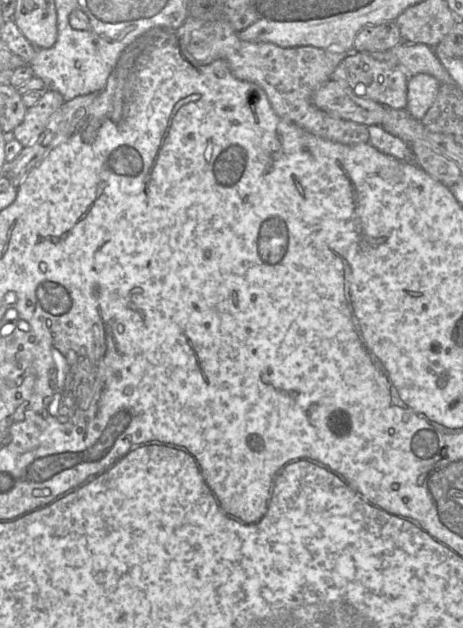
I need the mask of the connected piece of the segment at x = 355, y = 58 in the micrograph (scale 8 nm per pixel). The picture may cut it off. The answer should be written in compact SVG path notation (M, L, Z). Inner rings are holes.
M351 52L335 68L329 80L345 84L361 97L393 109L406 109L409 75L399 66L374 59L368 52Z

